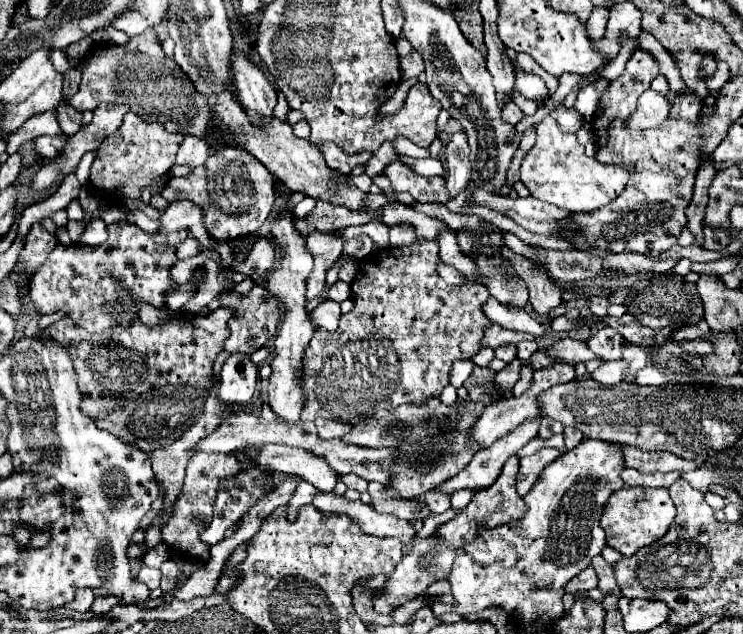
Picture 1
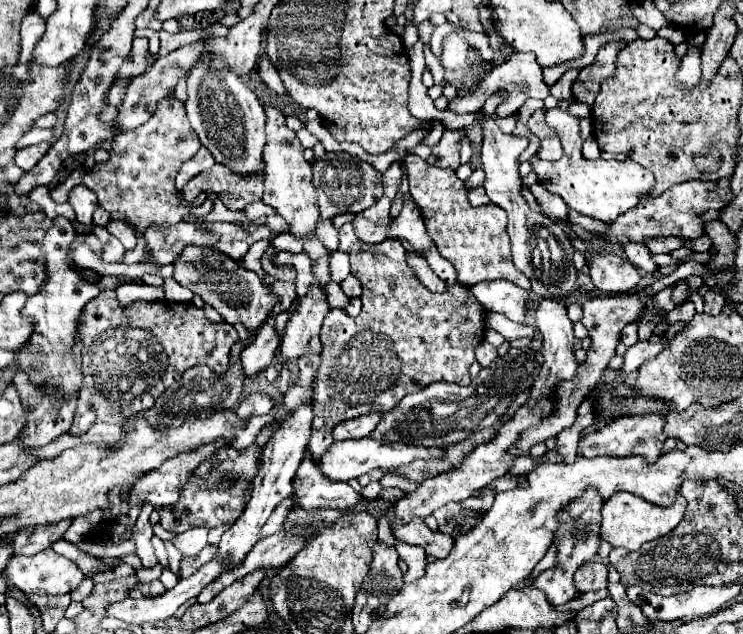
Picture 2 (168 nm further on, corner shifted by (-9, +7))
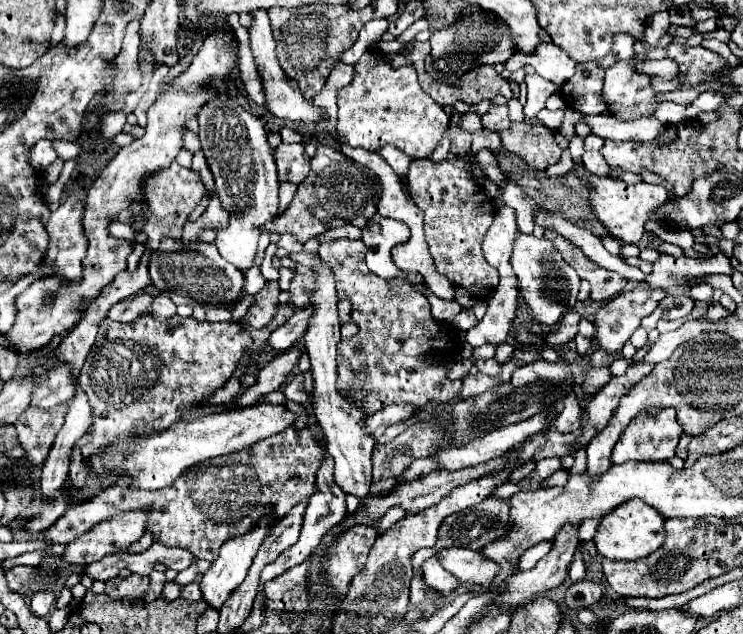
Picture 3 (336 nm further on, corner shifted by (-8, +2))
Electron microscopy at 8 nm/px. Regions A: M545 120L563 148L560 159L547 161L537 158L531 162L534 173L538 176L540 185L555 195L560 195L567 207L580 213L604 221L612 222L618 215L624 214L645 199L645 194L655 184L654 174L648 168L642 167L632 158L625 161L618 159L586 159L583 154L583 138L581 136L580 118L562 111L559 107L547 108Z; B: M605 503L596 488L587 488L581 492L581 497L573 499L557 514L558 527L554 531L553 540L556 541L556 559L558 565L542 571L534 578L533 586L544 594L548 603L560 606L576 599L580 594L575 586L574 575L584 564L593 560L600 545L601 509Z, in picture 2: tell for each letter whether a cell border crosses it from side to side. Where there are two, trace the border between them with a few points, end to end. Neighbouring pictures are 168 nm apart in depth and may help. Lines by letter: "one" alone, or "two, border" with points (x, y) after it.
A: one
B: one

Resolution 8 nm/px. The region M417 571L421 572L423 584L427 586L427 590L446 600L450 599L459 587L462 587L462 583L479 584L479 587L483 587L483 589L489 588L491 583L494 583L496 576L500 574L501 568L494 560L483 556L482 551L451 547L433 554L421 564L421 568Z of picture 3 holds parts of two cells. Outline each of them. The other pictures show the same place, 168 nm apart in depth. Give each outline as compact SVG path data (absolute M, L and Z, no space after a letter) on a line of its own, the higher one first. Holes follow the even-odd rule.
M451 547L439 550L437 555L443 568L462 583L479 584L483 589L489 588L501 571L500 565L483 556L482 551Z
M437 554L425 560L417 571L421 572L427 590L440 595L444 600L450 599L458 588L462 587L462 581L448 572L448 569L443 568Z

